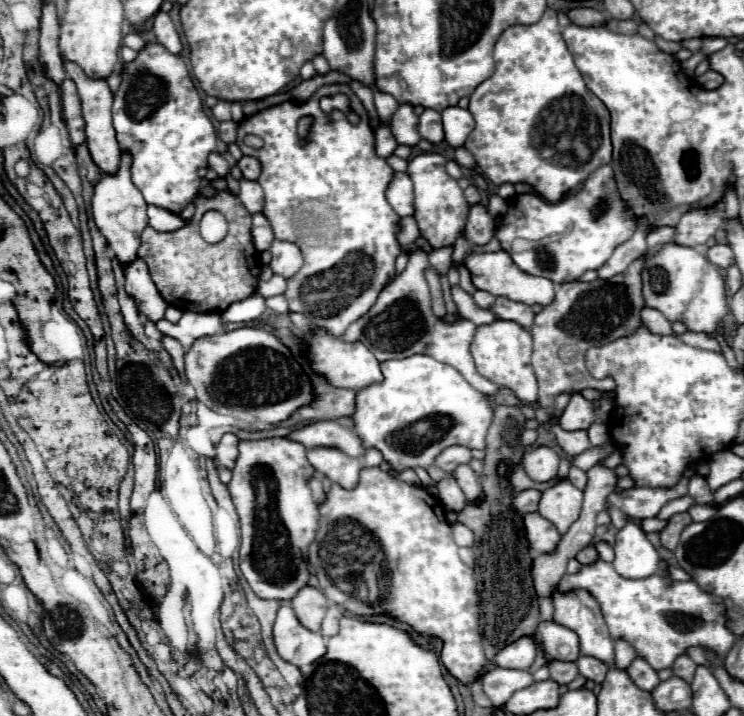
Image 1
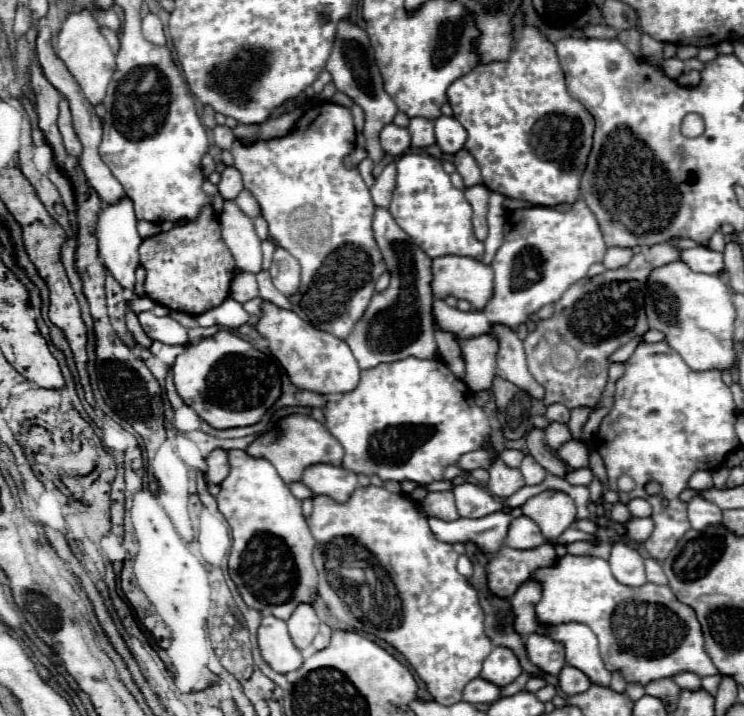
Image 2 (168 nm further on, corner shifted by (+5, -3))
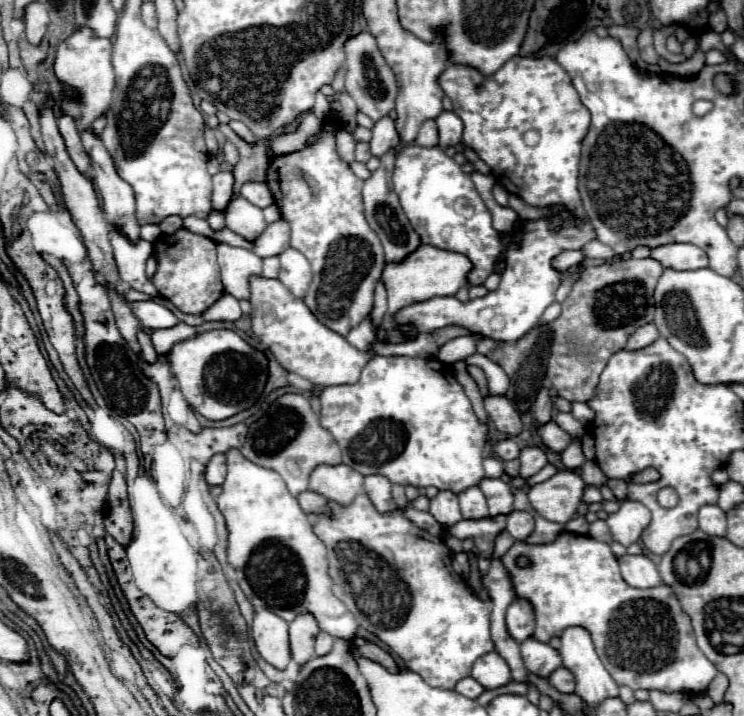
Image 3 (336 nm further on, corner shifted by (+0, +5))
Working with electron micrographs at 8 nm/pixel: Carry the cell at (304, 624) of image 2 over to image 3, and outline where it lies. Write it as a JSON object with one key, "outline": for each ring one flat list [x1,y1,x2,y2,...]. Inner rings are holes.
{"outline":[[302,613,290,623,290,649,292,649,292,659,298,665,314,657,314,641,318,631,320,631,318,621,314,621,310,613]]}

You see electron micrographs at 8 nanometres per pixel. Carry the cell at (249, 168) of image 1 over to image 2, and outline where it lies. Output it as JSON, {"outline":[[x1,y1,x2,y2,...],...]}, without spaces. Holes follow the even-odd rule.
{"outline":[[225,167,225,171,221,173,221,181,217,183,217,189,223,199,235,199,243,189,241,173,237,173,235,167]]}

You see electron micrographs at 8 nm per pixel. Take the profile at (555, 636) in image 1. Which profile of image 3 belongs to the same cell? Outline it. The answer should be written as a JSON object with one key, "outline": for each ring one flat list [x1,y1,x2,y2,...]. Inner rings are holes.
{"outline":[[528,637,526,641,520,643,520,651,522,651,522,659,528,671,548,677,554,669,558,669,562,665,562,657,560,651,550,647,548,643,542,643,534,637]]}

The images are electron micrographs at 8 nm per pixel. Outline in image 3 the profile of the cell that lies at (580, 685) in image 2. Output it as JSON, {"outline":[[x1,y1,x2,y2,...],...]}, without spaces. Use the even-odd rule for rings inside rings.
{"outline":[[558,667,550,677,548,681,562,693,572,693,574,691,574,675,566,669,566,667]]}

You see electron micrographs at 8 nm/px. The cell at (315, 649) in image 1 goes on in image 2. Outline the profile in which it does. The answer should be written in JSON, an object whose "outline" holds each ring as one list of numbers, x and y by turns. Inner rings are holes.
{"outline":[[263,617,259,631,257,631,257,643,261,657,267,661,267,665,275,673,289,673,301,667,303,655,293,645,287,623,277,617]]}

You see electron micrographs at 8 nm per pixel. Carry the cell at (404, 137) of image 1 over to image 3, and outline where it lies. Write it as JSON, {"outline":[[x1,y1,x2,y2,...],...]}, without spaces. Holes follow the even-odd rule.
{"outline":[[382,117,374,129,372,129,372,139,370,139,370,151,372,155,380,157,384,155,388,149,394,149,400,145,400,137,394,125,394,119,390,117]]}

